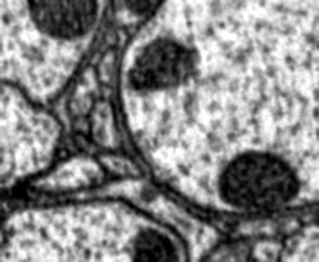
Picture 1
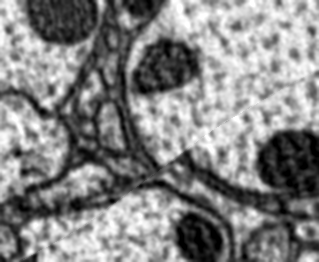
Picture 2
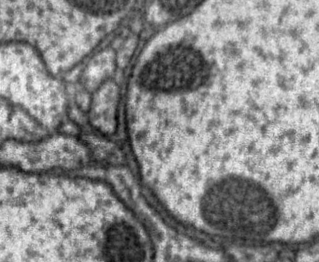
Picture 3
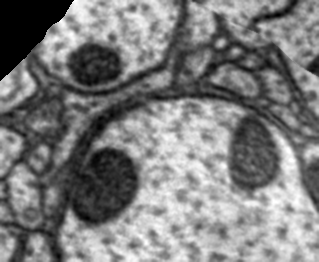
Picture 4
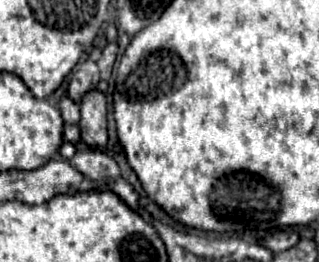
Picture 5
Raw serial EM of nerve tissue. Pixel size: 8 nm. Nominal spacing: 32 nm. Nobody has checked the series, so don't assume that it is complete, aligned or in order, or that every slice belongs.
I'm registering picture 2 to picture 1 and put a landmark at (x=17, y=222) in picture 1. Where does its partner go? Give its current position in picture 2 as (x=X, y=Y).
(x=32, y=231)

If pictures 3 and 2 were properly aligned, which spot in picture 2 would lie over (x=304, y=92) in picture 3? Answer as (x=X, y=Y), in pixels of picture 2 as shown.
(x=292, y=48)

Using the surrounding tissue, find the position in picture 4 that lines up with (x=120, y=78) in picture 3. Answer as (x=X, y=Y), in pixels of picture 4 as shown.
(x=259, y=102)

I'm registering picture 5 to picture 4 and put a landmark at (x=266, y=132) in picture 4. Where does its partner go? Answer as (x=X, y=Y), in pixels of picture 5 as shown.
(x=130, y=72)

